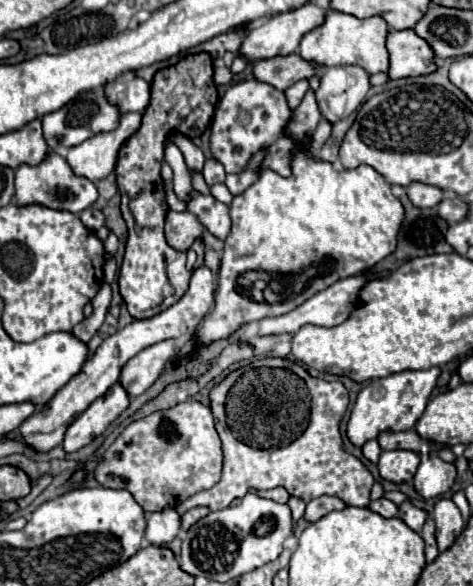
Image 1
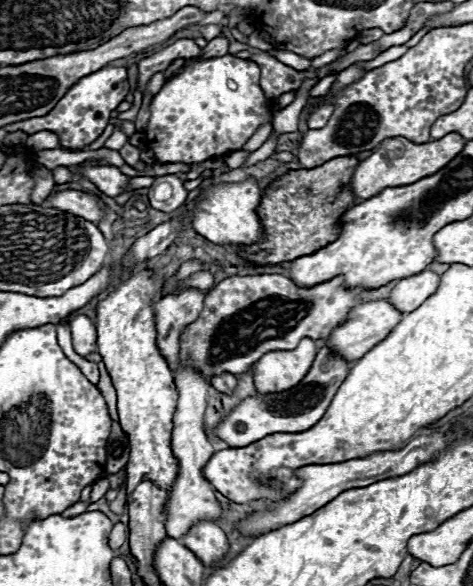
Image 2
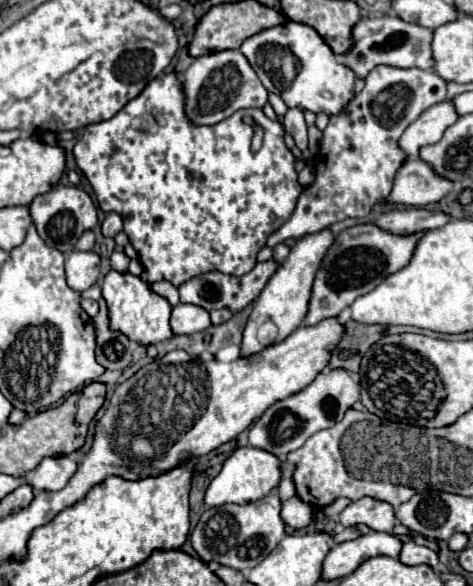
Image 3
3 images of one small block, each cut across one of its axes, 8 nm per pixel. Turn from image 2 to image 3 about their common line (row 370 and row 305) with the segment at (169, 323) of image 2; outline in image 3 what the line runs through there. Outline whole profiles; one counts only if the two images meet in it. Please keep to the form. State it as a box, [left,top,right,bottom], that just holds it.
[150,280,180,306]

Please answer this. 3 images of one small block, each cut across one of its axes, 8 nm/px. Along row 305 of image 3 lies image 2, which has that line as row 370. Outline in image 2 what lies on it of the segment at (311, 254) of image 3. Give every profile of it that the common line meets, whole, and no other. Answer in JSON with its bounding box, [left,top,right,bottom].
[254,338,316,394]

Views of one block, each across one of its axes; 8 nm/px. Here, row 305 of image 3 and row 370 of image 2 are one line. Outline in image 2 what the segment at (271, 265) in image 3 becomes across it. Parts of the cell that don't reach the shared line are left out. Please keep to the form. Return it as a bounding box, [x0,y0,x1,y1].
[180,274,364,384]

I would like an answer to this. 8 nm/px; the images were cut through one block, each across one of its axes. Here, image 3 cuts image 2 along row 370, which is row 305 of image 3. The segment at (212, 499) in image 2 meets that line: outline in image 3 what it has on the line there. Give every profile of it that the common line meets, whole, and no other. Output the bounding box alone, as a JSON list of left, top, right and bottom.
[170,304,210,334]

